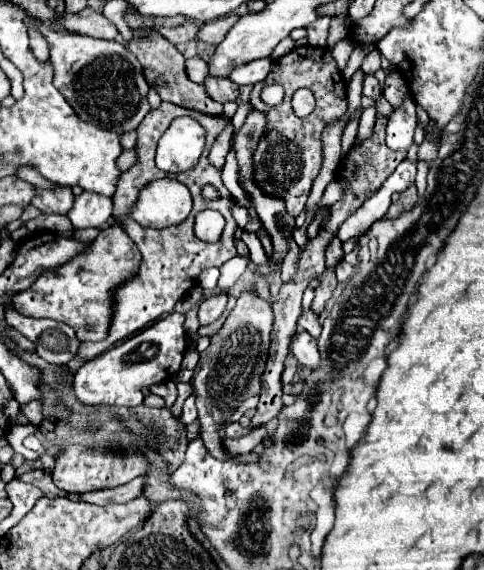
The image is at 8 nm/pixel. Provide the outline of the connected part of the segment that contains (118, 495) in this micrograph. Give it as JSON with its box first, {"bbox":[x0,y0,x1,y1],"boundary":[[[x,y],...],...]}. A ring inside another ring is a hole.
{"bbox":[81,476,143,506],"boundary":[[[143,476],[123,484],[123,486],[117,486],[117,488],[111,488],[111,490],[99,490],[99,492],[87,492],[81,496],[81,502],[91,502],[91,504],[97,504],[97,506],[105,506],[105,504],[125,504],[125,502],[131,502],[133,498],[141,496],[143,494]]]}

